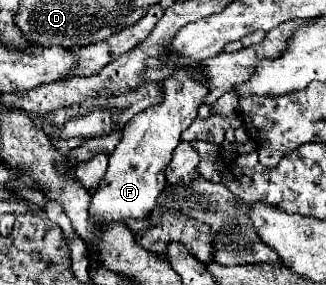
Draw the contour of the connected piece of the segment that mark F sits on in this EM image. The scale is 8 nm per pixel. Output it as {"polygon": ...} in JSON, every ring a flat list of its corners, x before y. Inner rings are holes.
{"polygon":[[191,66,175,70,173,76,163,80,163,102,137,114,123,130,123,138,115,152,109,156,107,172,95,190,89,206,93,224,125,224,127,218,145,218,157,204,157,196,165,188,165,168,171,162,173,150,181,142,181,132,187,130,197,118,197,108,207,96,207,86,195,82]]}

